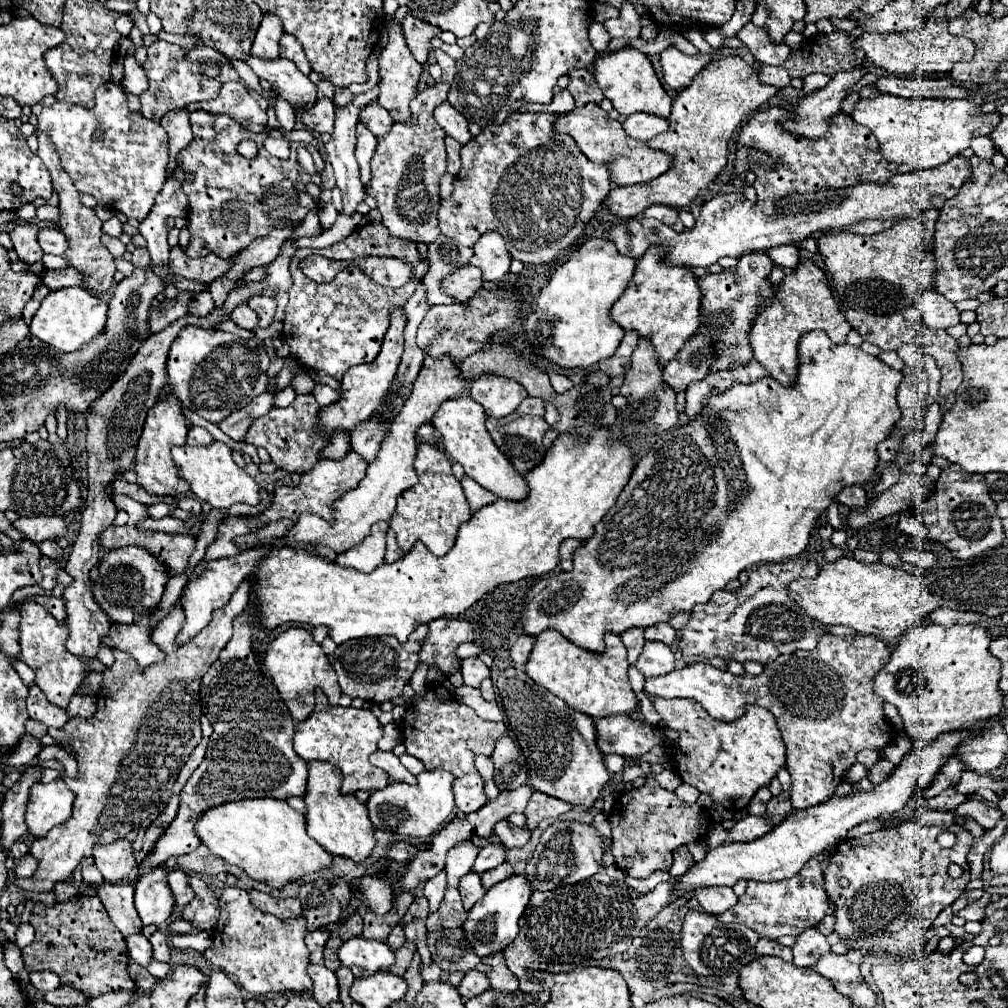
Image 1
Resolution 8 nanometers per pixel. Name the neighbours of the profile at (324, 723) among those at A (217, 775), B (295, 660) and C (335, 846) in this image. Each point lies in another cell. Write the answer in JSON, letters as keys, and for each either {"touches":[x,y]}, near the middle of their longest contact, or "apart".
{"A":{"touches":[293,746]},"B":{"touches":[314,703]},"C":{"touches":[335,767]}}

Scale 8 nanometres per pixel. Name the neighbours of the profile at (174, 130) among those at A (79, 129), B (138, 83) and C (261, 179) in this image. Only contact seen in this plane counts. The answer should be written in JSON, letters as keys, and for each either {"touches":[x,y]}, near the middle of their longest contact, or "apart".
{"A":{"touches":[168,146]},"B":"apart","C":{"touches":[190,139]}}

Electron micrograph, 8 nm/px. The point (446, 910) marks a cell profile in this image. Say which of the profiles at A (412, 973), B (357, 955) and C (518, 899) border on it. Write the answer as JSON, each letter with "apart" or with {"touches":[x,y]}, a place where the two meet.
{"A":"apart","B":"apart","C":{"touches":[466,919]}}

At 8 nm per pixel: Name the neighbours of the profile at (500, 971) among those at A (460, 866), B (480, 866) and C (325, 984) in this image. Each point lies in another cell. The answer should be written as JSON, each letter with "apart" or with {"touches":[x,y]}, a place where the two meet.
{"A":"apart","B":"apart","C":"apart"}

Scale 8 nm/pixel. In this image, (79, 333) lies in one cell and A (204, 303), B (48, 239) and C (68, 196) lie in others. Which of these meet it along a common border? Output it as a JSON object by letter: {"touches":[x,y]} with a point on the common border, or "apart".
{"A":"apart","B":"apart","C":{"touches":[91,291]}}

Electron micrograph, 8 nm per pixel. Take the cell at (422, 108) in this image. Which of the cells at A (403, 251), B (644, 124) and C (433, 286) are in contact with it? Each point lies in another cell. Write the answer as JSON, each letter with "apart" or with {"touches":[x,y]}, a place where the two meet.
{"A":{"touches":[397,236]},"B":"apart","C":{"touches":[433,240]}}

